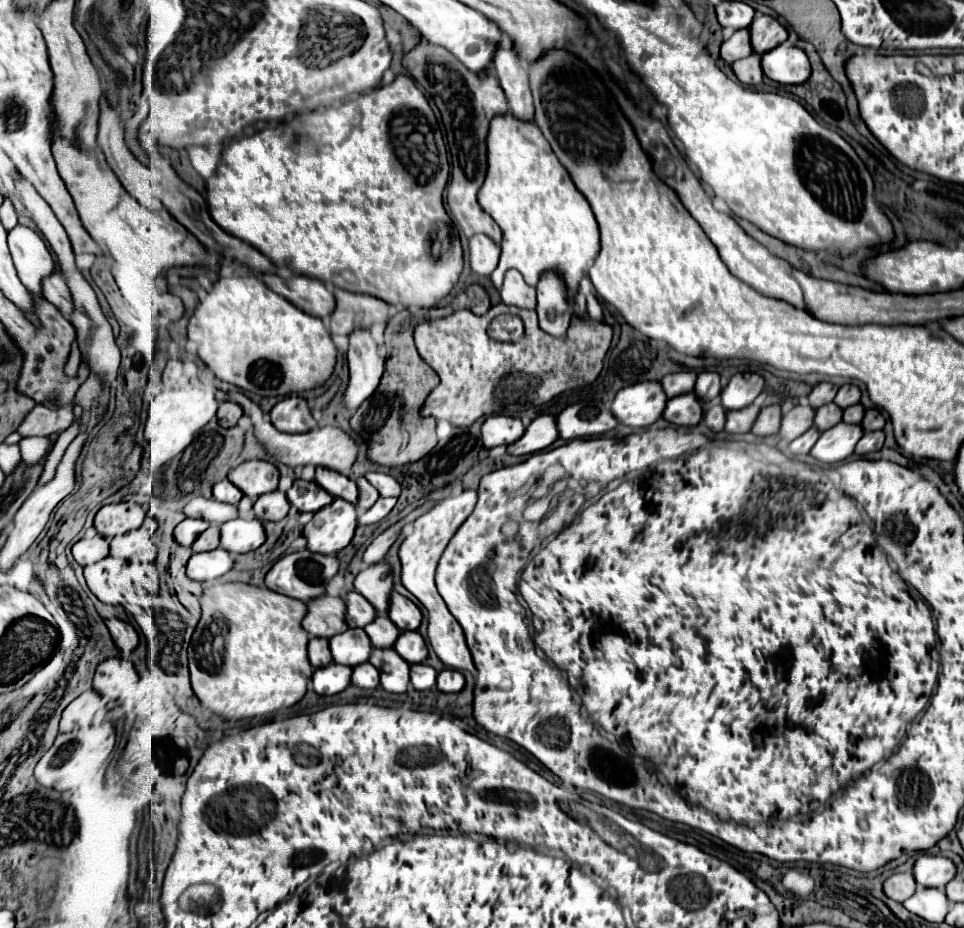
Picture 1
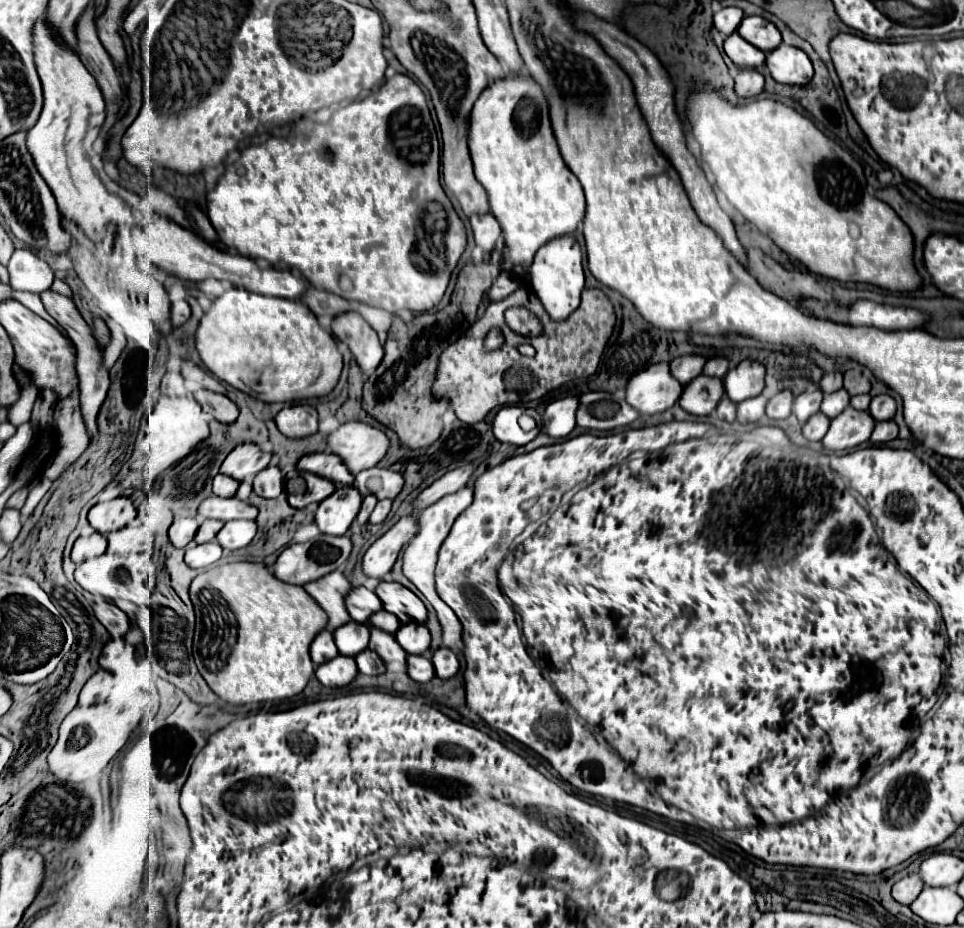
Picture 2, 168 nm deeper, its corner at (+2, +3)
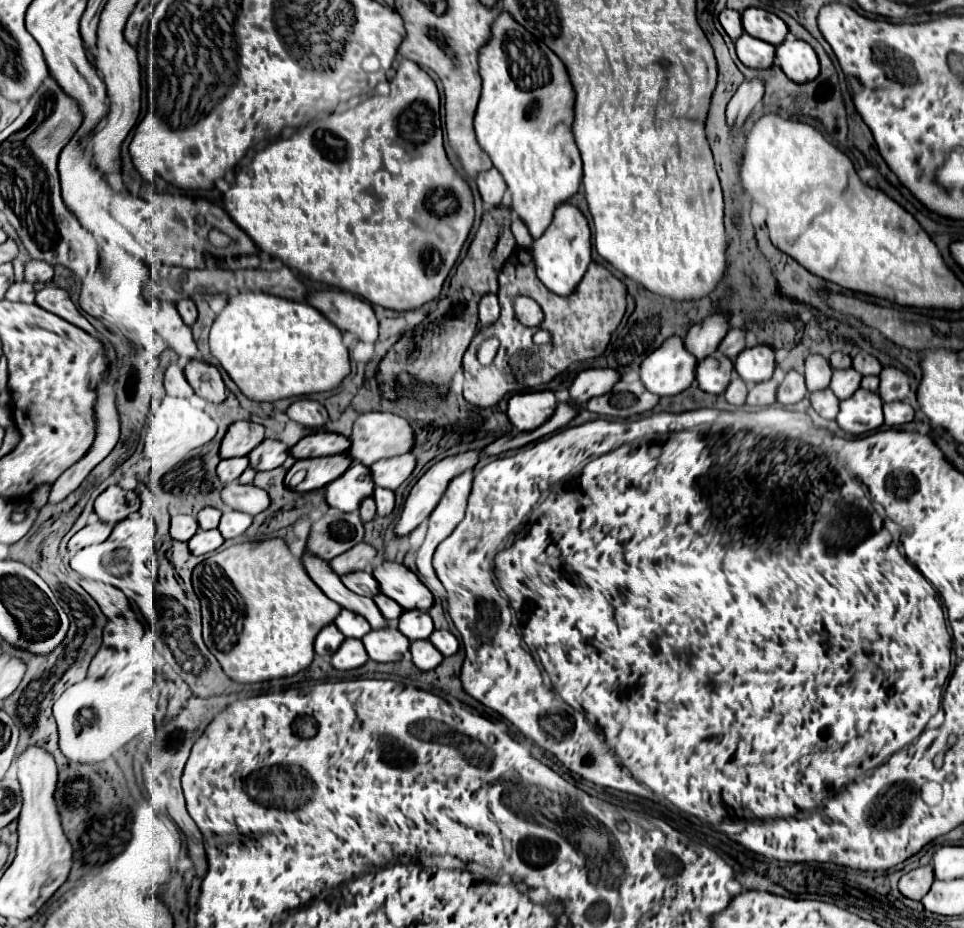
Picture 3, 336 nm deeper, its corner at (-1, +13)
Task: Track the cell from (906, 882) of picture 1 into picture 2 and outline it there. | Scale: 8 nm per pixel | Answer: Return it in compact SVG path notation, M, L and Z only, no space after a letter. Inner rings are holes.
M906 875L906 877L902 877L900 881L894 883L894 887L892 887L892 897L894 897L898 903L910 905L910 903L918 897L918 893L922 891L922 887L924 887L924 883L922 883L922 879L920 879L918 875Z

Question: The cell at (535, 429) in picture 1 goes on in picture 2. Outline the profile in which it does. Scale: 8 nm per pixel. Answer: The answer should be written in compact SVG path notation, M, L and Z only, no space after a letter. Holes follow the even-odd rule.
M564 397L558 401L552 401L542 419L542 433L552 439L562 439L574 429L574 413L576 413L578 399L576 397Z

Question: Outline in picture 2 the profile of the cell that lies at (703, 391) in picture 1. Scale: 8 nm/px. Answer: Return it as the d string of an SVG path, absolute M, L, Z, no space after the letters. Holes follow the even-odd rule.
M716 357L716 359L710 359L710 361L706 361L706 365L704 365L704 375L708 375L708 377L718 377L718 379L722 379L724 375L726 375L726 371L728 371L728 359L722 359L722 357Z

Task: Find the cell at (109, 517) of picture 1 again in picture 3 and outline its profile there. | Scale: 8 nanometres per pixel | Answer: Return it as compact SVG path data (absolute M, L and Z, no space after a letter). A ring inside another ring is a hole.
M113 485L99 495L95 511L99 513L101 521L115 525L125 517L129 517L133 511L139 511L139 507L141 507L141 499L137 497L137 493Z

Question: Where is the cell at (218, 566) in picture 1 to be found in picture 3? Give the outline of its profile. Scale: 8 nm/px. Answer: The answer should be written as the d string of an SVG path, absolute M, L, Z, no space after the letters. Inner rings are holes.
M199 529L191 539L189 539L189 551L193 555L205 555L211 553L215 549L219 549L223 545L223 537L219 533L219 529L211 529L211 531L203 531Z

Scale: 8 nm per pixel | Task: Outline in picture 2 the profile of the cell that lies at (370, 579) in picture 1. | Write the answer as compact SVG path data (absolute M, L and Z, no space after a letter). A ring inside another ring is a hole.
M404 515L388 533L384 533L378 541L370 545L362 559L362 571L366 577L382 581L394 567L398 551L404 543L408 543L418 531L416 519Z

